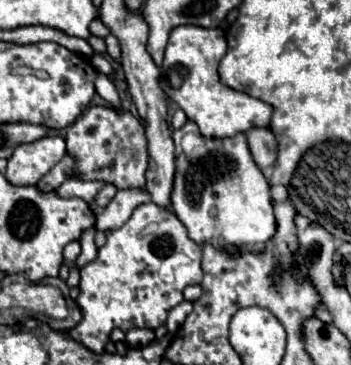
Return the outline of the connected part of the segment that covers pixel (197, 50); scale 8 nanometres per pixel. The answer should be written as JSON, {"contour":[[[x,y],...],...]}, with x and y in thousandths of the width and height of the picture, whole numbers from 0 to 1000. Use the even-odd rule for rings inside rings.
{"contour":[[[519,68],[484,90],[462,173],[462,244],[513,288],[541,332],[553,332],[581,375],[667,375],[724,348],[764,348],[775,293],[741,271],[644,238],[621,211],[621,173],[638,156],[650,123],[632,79],[587,79],[558,68]],[[519,189],[519,200],[507,200]],[[467,205],[484,227],[467,227]]]}

